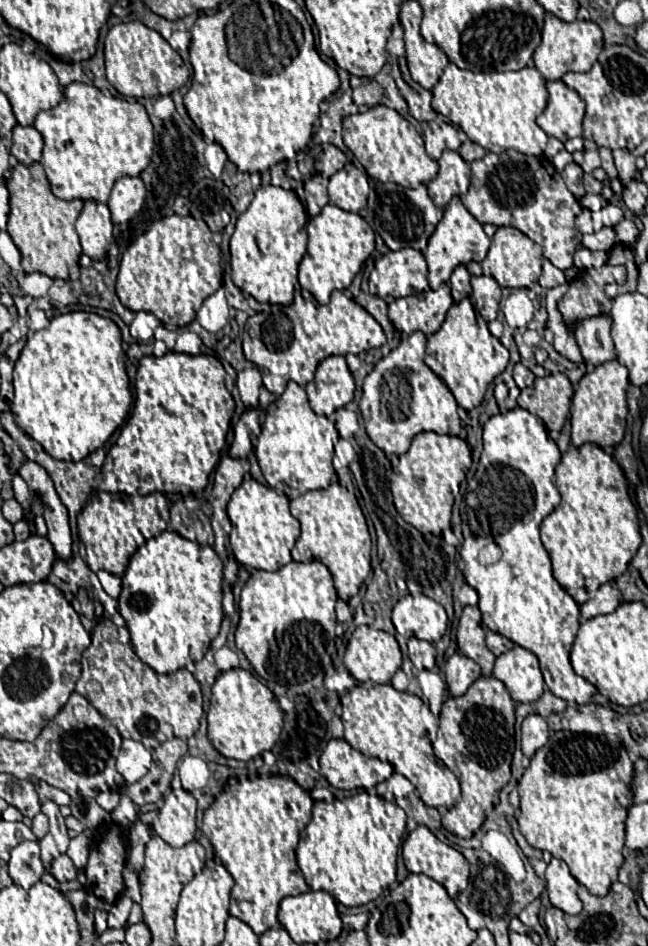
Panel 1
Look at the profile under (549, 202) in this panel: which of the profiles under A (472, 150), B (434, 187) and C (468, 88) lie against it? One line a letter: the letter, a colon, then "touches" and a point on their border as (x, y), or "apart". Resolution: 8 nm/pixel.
A: touches (478, 159)
B: touches (469, 181)
C: touches (515, 150)

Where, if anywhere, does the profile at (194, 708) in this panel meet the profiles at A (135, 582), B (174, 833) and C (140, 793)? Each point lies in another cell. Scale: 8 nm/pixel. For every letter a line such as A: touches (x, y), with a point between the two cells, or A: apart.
A: touches (145, 662)
B: apart
C: touches (168, 739)

